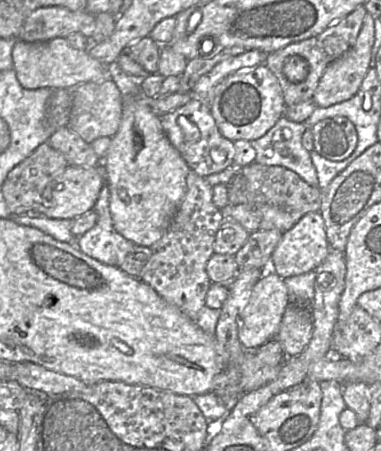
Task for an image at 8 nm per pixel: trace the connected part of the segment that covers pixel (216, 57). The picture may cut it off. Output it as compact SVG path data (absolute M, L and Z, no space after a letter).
M217 45L215 51L205 57L188 60L183 74L180 76L178 92L190 92L200 77L207 74L219 62L247 51L244 47L232 46L222 48Z

